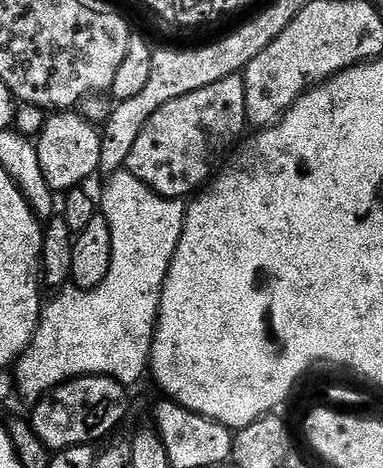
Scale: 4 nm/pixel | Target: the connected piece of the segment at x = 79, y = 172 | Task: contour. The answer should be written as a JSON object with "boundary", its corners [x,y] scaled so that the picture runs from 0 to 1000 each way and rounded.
{"boundary":[[[154,235],[125,246],[97,293],[97,338],[117,370],[117,389],[128,389],[136,410],[146,415],[172,415],[188,402],[225,395],[225,385],[258,368],[269,284],[225,246],[206,241],[204,248],[201,241],[196,235]]]}

